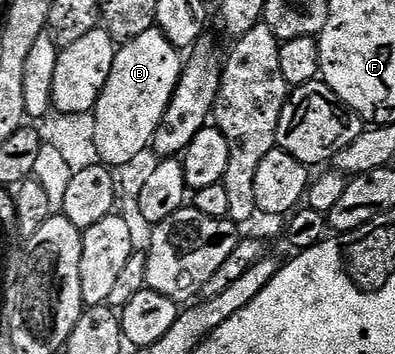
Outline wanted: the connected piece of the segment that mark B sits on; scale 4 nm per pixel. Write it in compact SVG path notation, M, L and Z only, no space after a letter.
M155 27L138 35L138 39L123 42L117 48L114 67L110 67L110 79L106 79L106 87L102 87L102 95L98 95L94 110L94 137L103 164L109 167L128 165L135 157L142 156L144 149L146 153L166 115L166 107L170 107L183 70L181 50L174 48L170 39L166 39L166 35L162 35L162 31Z

